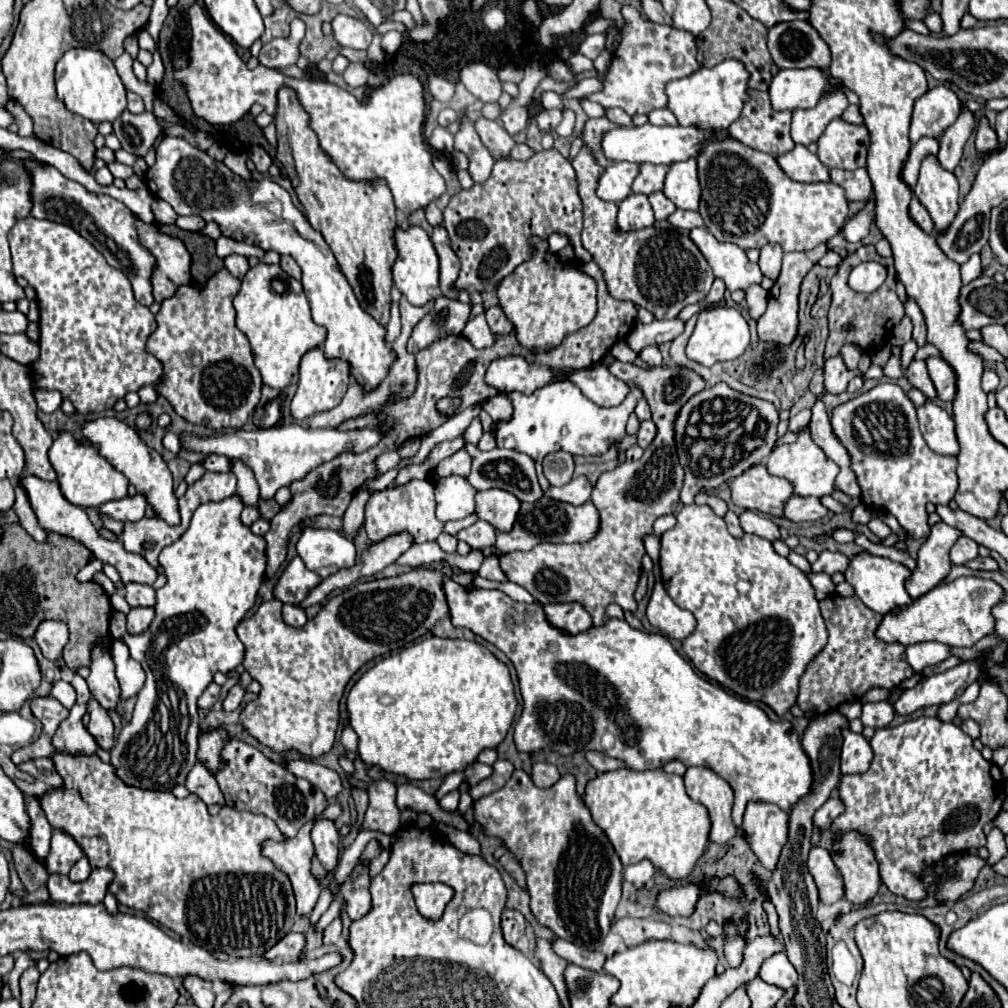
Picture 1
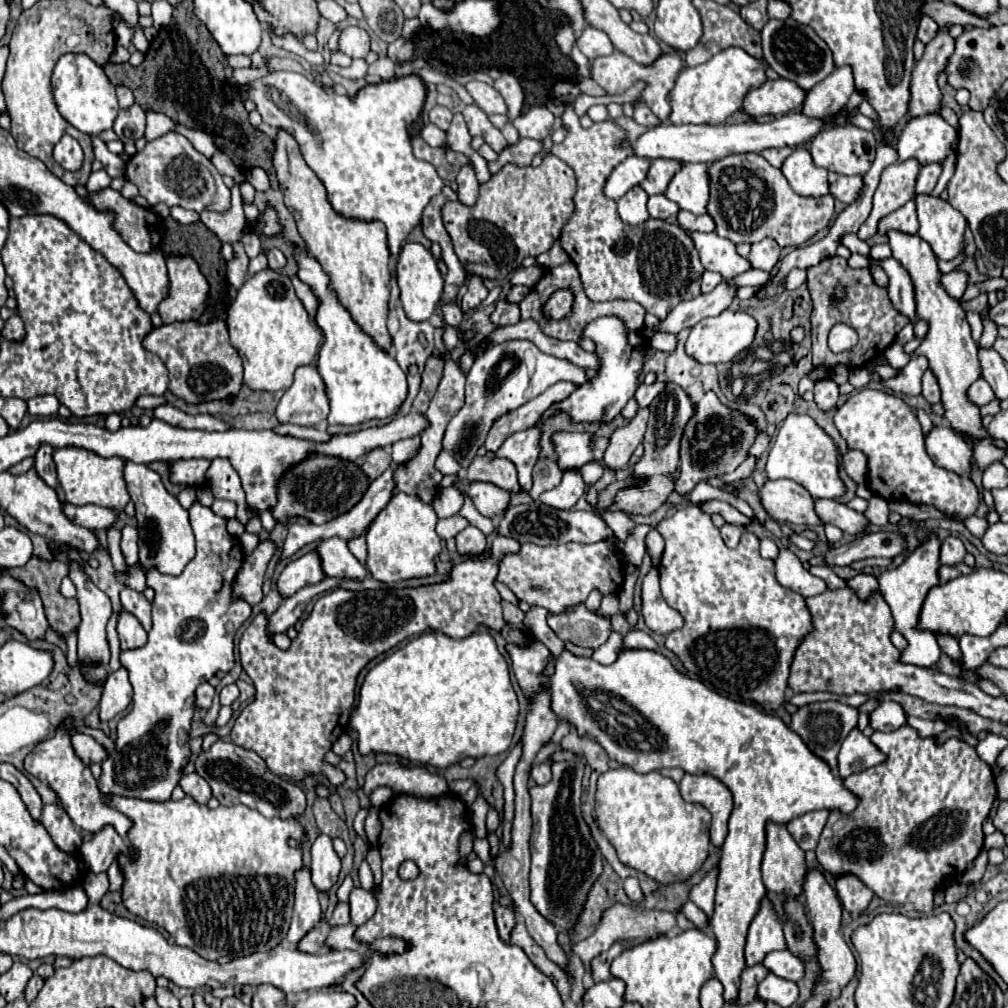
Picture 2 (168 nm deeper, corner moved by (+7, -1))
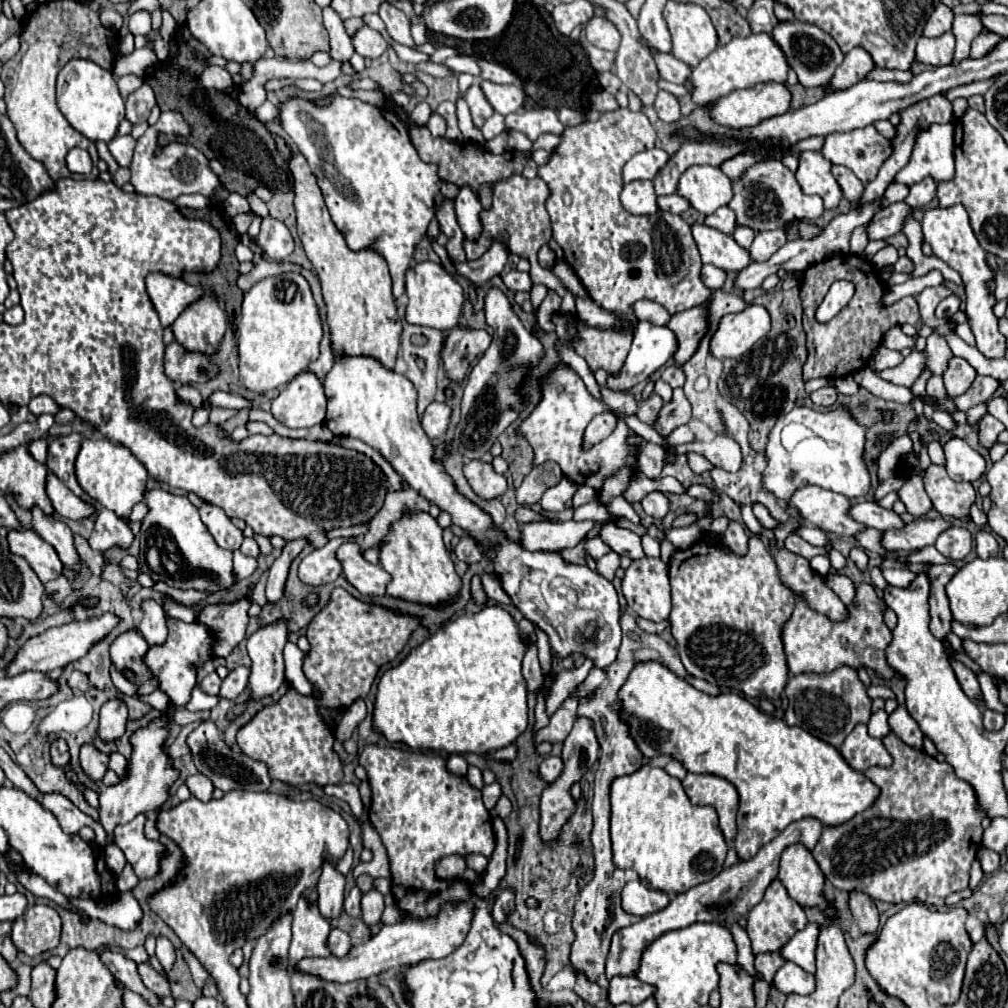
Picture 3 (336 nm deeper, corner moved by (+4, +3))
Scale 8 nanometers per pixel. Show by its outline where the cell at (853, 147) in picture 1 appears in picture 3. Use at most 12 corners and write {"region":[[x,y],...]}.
{"region":[[873,125],[827,135],[821,155],[875,179],[891,143]]}

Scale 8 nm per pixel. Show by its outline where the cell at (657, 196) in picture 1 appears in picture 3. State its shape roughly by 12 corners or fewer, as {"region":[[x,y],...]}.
{"region":[[677,193],[657,197],[659,209],[675,215],[691,207]]}

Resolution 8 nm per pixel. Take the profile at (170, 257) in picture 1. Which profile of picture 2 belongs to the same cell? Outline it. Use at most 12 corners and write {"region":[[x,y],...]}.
{"region":[[170,257],[164,323],[198,321],[210,285],[190,257]]}

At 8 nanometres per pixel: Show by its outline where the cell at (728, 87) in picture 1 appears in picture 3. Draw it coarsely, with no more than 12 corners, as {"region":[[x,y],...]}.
{"region":[[771,35],[735,37],[691,71],[707,109],[731,91],[787,81]]}

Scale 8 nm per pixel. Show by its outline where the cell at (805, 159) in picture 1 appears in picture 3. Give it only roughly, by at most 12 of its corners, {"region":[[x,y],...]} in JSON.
{"region":[[803,151],[795,177],[805,195],[825,209],[843,197],[821,153]]}

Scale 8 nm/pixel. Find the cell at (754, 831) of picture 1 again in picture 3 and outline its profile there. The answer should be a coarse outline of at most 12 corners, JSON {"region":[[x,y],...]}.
{"region":[[789,845],[777,879],[801,907],[823,905],[823,873]]}

